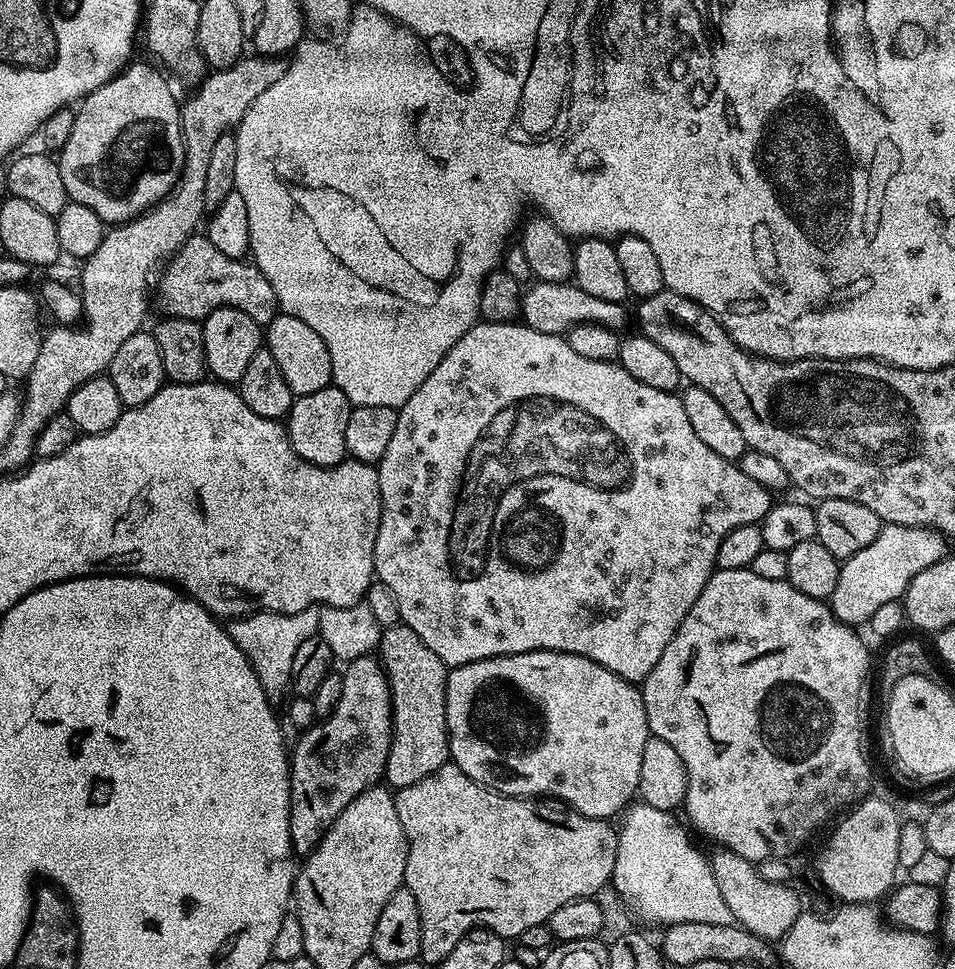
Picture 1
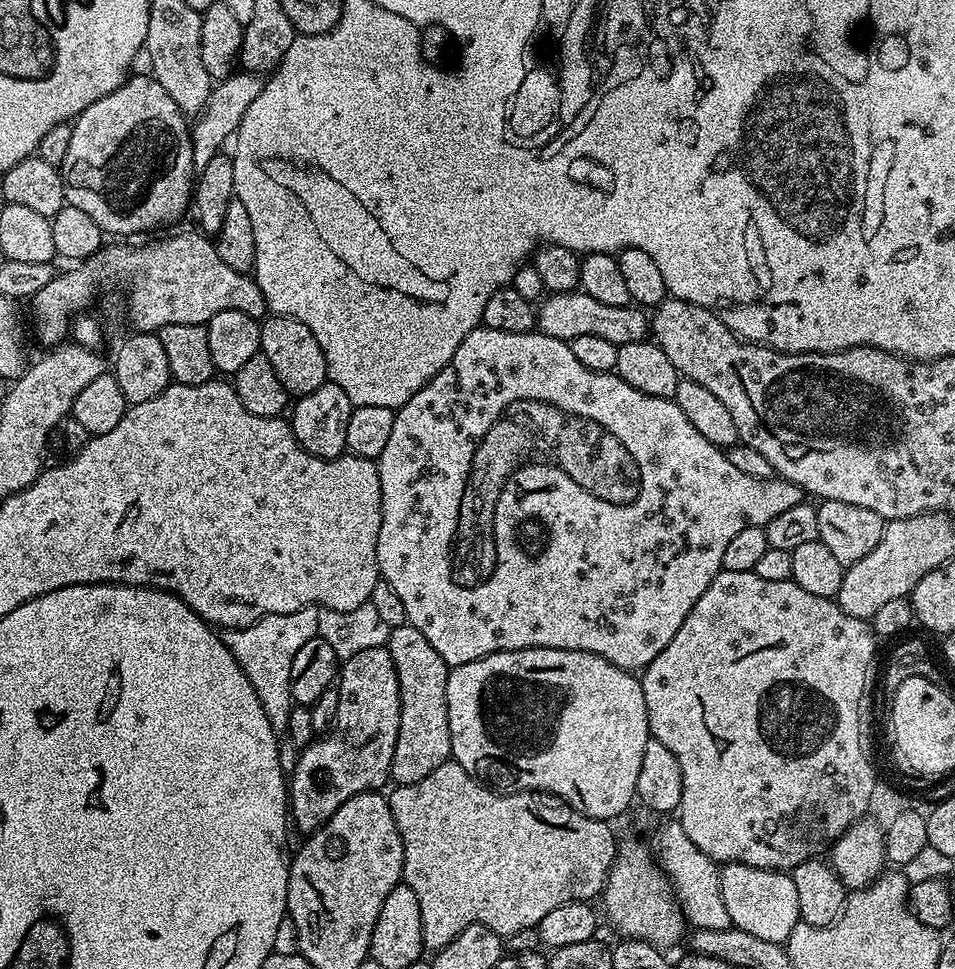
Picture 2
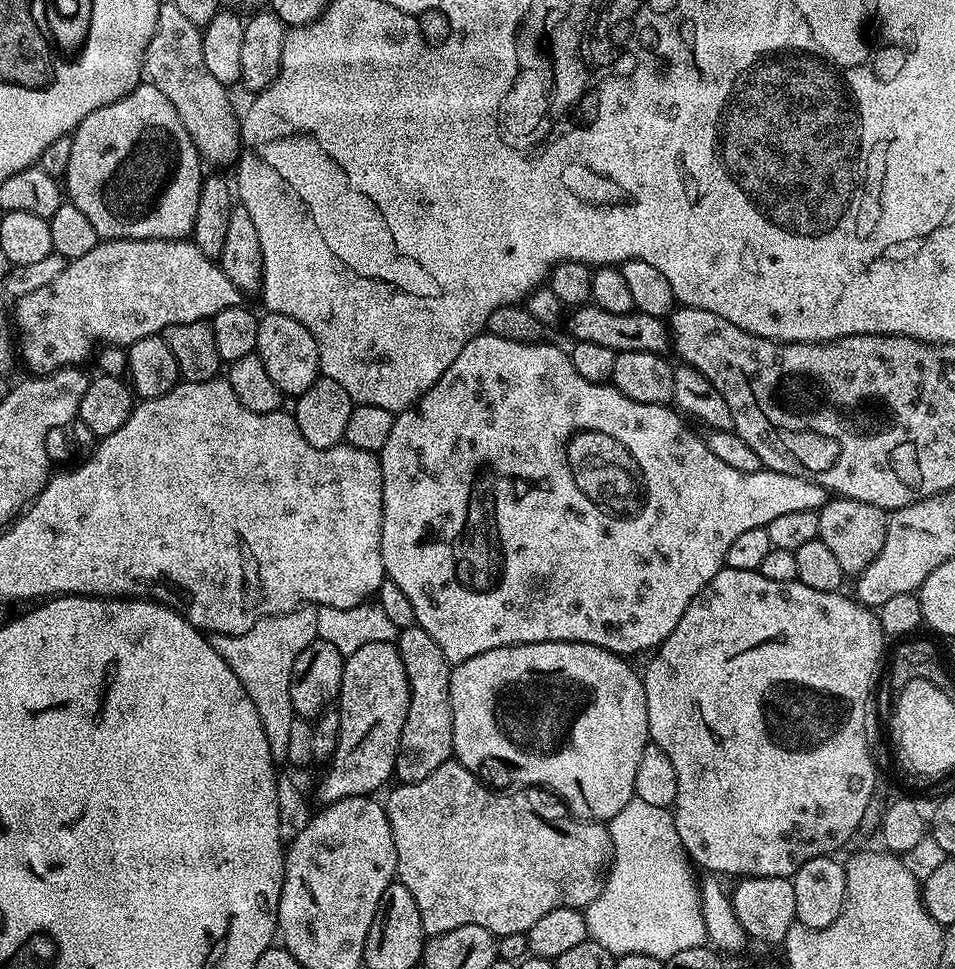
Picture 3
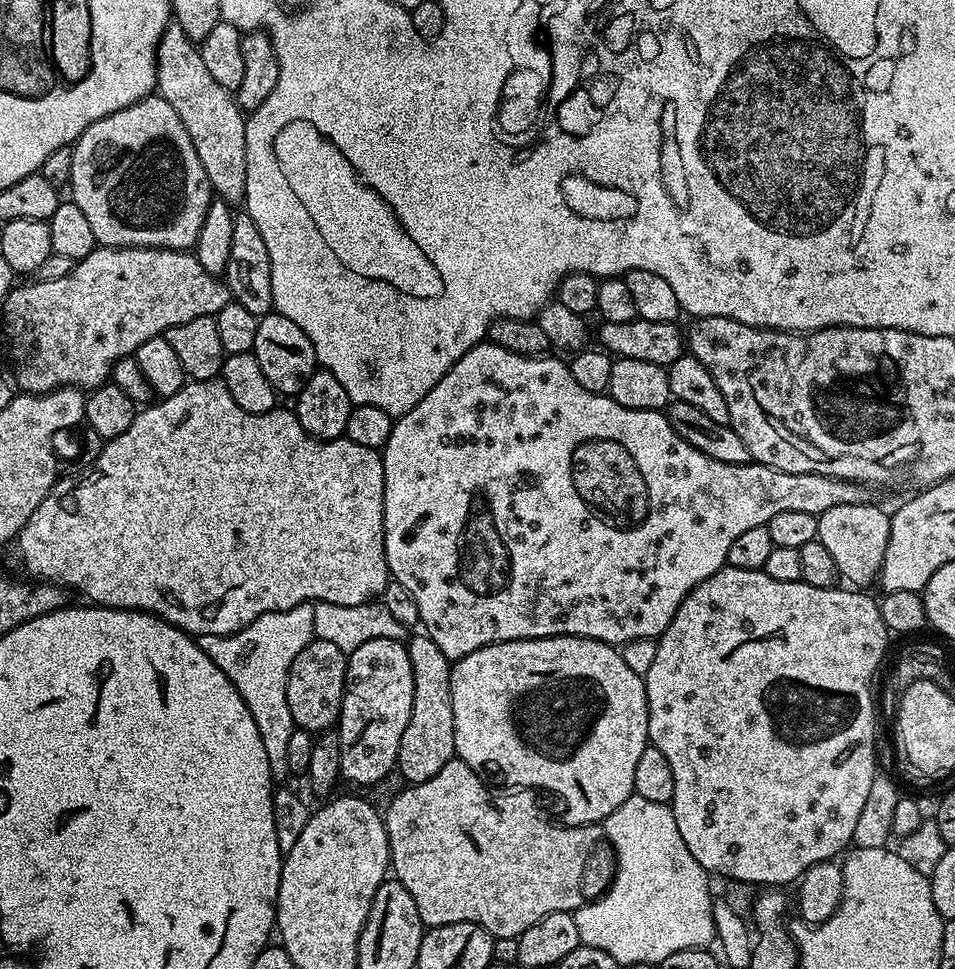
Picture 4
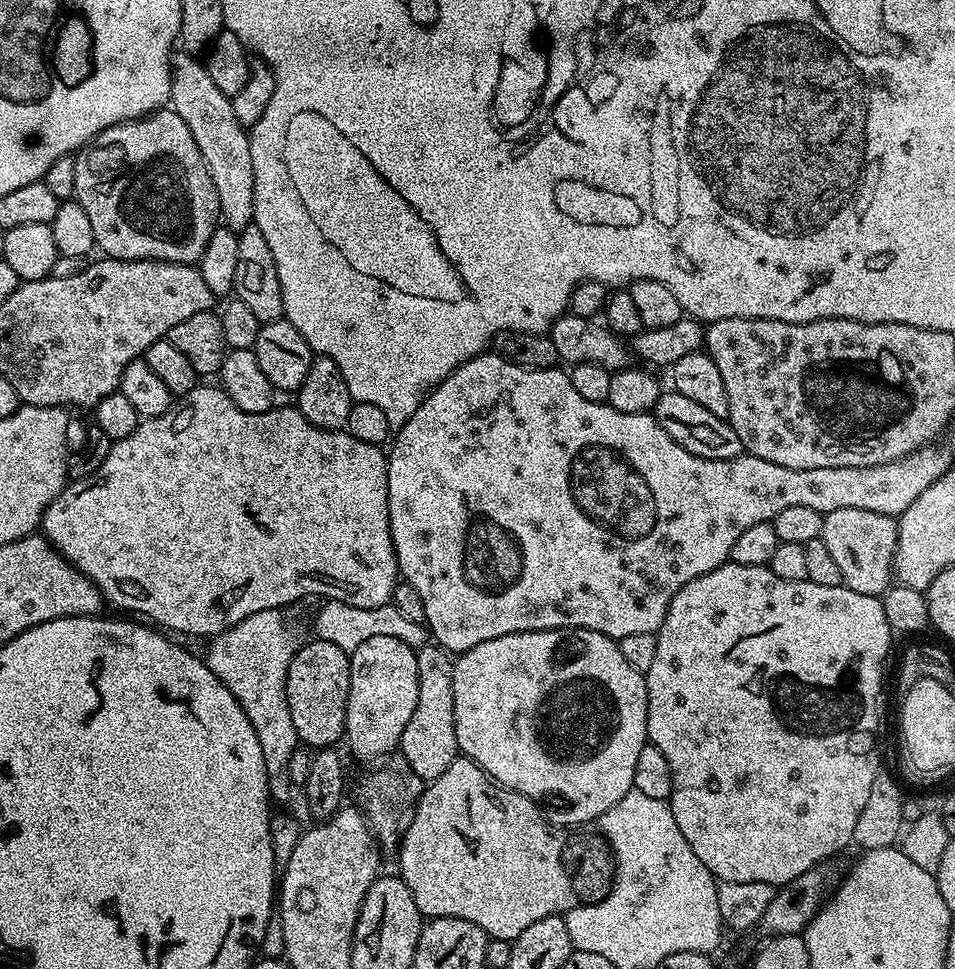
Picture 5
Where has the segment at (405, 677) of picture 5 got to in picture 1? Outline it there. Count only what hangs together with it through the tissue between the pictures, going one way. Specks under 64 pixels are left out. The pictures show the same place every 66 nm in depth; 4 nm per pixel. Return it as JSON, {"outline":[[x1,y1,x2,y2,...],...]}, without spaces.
{"outline":[[369,654,362,657,356,657,347,661,346,667,342,672,342,698,338,698,336,708,332,711,332,715,327,717,323,722,313,723,307,730,299,733,300,741,293,747,290,752,290,771,292,773,292,805,290,806,290,838,292,839,292,851,297,857,307,858,311,852,320,844,320,839,328,831,328,827,338,818,338,814,342,814,342,810,346,810,346,806,350,806,352,799,358,794,362,794,365,790,373,787,383,777,384,767,386,766,386,758,390,750,390,742,392,741,392,695,388,689,388,679,384,673,384,668,380,665,379,659,375,655]]}

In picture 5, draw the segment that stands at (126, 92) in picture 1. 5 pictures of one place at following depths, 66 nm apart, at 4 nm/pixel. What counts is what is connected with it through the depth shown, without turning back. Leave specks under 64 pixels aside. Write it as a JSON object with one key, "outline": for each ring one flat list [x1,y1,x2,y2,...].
{"outline":[[165,106,157,111,148,113,147,116,140,117,139,120,128,120,124,124,115,124,106,130,99,132,90,143,84,145,79,152,75,153,76,169,74,170,74,186,76,187,75,201,86,210,86,215,90,218,90,227,94,230,96,248,105,257,114,260,165,260,175,264,195,265,202,258,206,250,206,242,214,234,220,220,220,203,218,194,214,190,214,182,202,162,202,154,198,150,198,142,194,142,194,134,182,122,182,118,171,107]]}

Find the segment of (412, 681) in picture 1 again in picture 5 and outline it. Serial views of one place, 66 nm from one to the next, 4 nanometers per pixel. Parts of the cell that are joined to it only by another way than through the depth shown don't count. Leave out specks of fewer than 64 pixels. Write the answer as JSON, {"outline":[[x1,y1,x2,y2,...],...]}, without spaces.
{"outline":[[427,642,416,649,418,660,418,706,402,730,398,749,408,763,407,771,421,782,430,782,446,771,460,752,458,734,454,722,454,660,439,644]]}

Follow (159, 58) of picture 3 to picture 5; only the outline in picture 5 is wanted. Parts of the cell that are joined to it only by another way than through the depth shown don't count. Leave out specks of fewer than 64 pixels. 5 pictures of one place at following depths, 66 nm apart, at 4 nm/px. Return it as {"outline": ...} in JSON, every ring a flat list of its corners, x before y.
{"outline":[[183,50,173,55,170,107,186,122,194,142,198,142,202,162,218,194,223,227,238,234,253,223,254,214,254,162,250,162,249,133,234,118,230,97,214,86,207,67,196,60,199,59,195,55]]}

